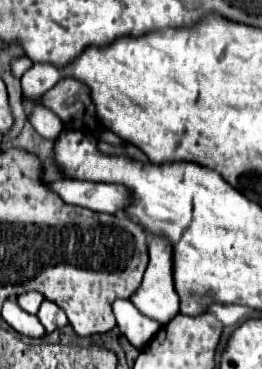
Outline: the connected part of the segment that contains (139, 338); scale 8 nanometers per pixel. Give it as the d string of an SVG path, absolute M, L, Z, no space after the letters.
M115 299L113 315L117 319L117 327L129 339L129 343L137 349L145 347L161 327L157 321L139 313L139 309L135 309L131 299Z

